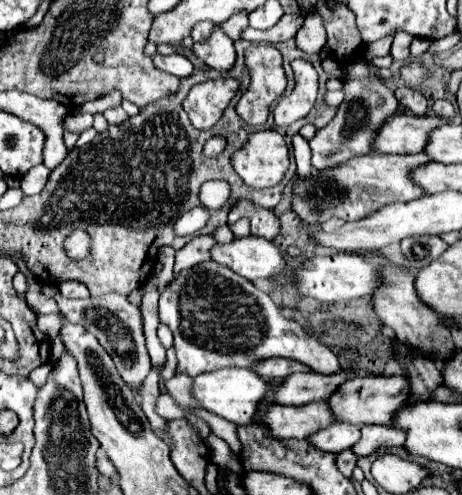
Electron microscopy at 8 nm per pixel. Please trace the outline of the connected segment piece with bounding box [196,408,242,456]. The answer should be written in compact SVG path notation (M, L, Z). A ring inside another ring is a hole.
M198 408L198 410L196 410L196 416L204 418L204 420L210 424L212 432L214 432L218 438L222 438L236 456L240 454L240 448L242 448L242 446L240 446L240 440L238 440L238 436L236 436L236 426L234 426L232 422L228 422L228 420L216 416L216 414L210 414L210 412L204 410L204 408Z

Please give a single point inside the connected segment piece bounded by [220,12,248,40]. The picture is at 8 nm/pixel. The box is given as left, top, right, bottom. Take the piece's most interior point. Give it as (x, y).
(234, 26)

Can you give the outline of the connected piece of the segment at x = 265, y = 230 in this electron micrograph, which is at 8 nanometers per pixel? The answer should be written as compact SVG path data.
M252 202L248 204L236 204L236 208L232 208L230 216L236 218L248 218L250 226L252 226L252 234L266 238L266 240L274 240L280 232L280 222L276 218L276 214L272 210L266 208L258 208Z

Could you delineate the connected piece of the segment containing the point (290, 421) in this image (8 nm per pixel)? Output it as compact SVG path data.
M312 402L312 404L304 404L304 406L272 404L272 406L268 406L262 422L268 426L270 436L276 436L276 438L308 438L308 436L312 436L312 432L328 428L334 422L334 416L332 416L332 410L326 402Z

